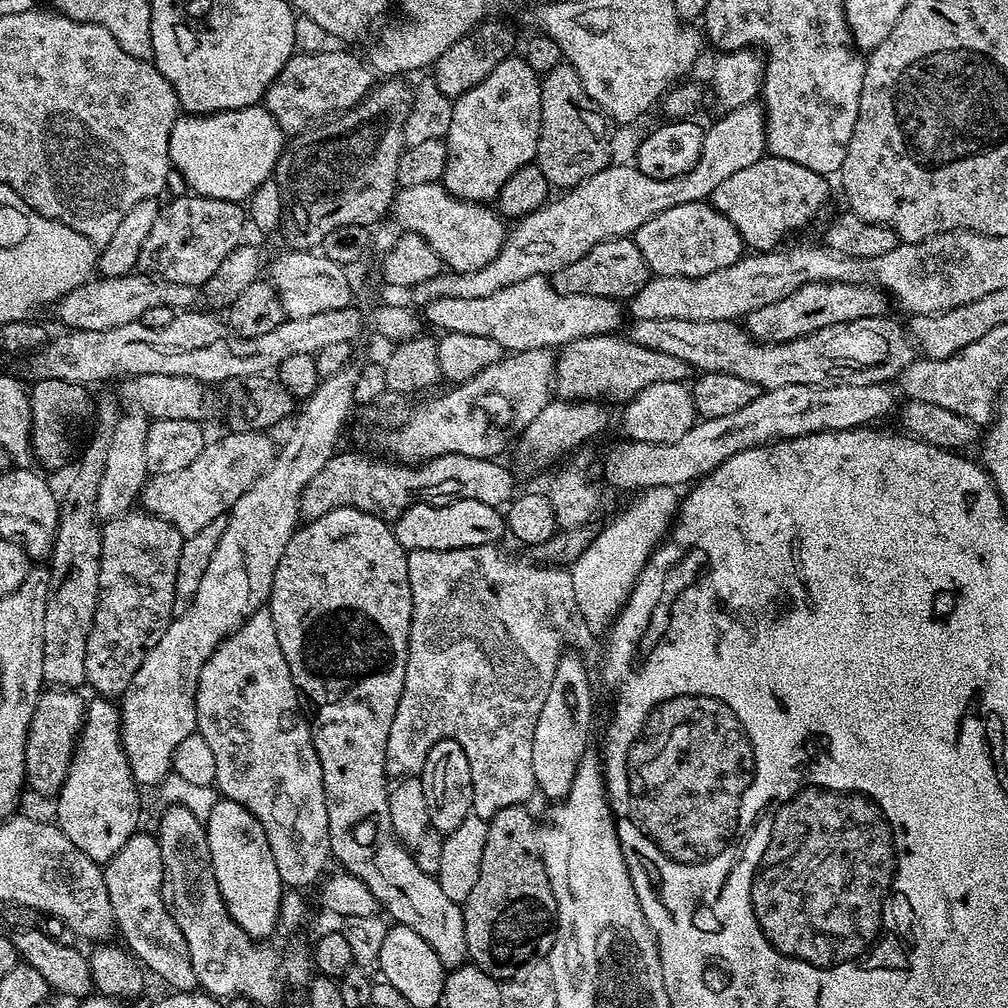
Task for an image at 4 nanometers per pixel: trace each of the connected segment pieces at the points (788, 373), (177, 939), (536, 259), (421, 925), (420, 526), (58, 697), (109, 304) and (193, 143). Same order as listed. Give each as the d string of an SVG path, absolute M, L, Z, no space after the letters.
M884 314L859 316L856 320L838 322L807 332L805 336L779 342L754 340L734 320L637 319L630 336L637 344L646 344L682 358L695 369L700 368L701 373L738 374L738 378L754 382L761 390L799 384L870 386L893 381L918 356L907 327L888 318Z
M137 831L103 865L106 894L110 894L110 906L114 906L114 918L119 935L124 935L123 943L127 951L149 973L153 972L164 984L169 984L172 992L194 992L198 985L194 966L190 962L190 952L182 930L174 922L172 913L164 903L164 871L162 870L162 850L151 831Z
M759 103L735 108L719 118L721 120L712 129L709 127L705 131L702 154L684 176L659 180L642 174L631 163L609 163L598 174L558 195L560 197L557 200L549 199L544 207L523 217L517 223L520 225L505 235L503 246L486 266L476 272L441 270L434 278L411 289L411 303L426 306L429 301L438 298L482 298L486 294L494 294L494 290L502 290L502 286L522 282L522 278L554 274L570 266L570 262L578 262L582 254L603 240L615 240L618 236L631 237L638 226L642 226L642 222L650 222L654 214L670 210L670 206L707 201L712 191L720 183L726 182L730 174L758 162L766 152L764 109Z
M381 843L377 847L376 868L372 868L372 876L368 876L368 889L374 894L377 905L396 924L405 924L410 930L414 930L414 934L418 934L418 938L431 946L434 954L438 954L438 958L444 963L445 969L460 967L468 960L463 907L446 898L435 875L431 871L423 872L416 865L416 860L412 857L415 855L409 849L399 843L391 843Z
M455 498L440 503L417 502L411 508L407 508L394 521L391 529L400 545L406 550L450 551L459 548L477 548L483 544L496 544L503 536L506 536L506 516L500 508L486 506L486 502L457 500Z
M48 688L41 691L31 715L30 730L26 740L26 766L24 767L25 783L40 796L49 798L59 795L60 788L68 777L72 765L72 754L76 741L84 726L85 697L71 689Z
M143 274L92 278L60 297L55 305L60 320L72 330L110 330L124 323L140 321L142 314L154 306L167 306L173 310L188 310L198 300L197 289L161 280L151 280Z
M253 106L235 112L181 115L172 127L168 158L195 195L244 202L258 186L269 183L285 147L286 133L276 117L263 106Z

